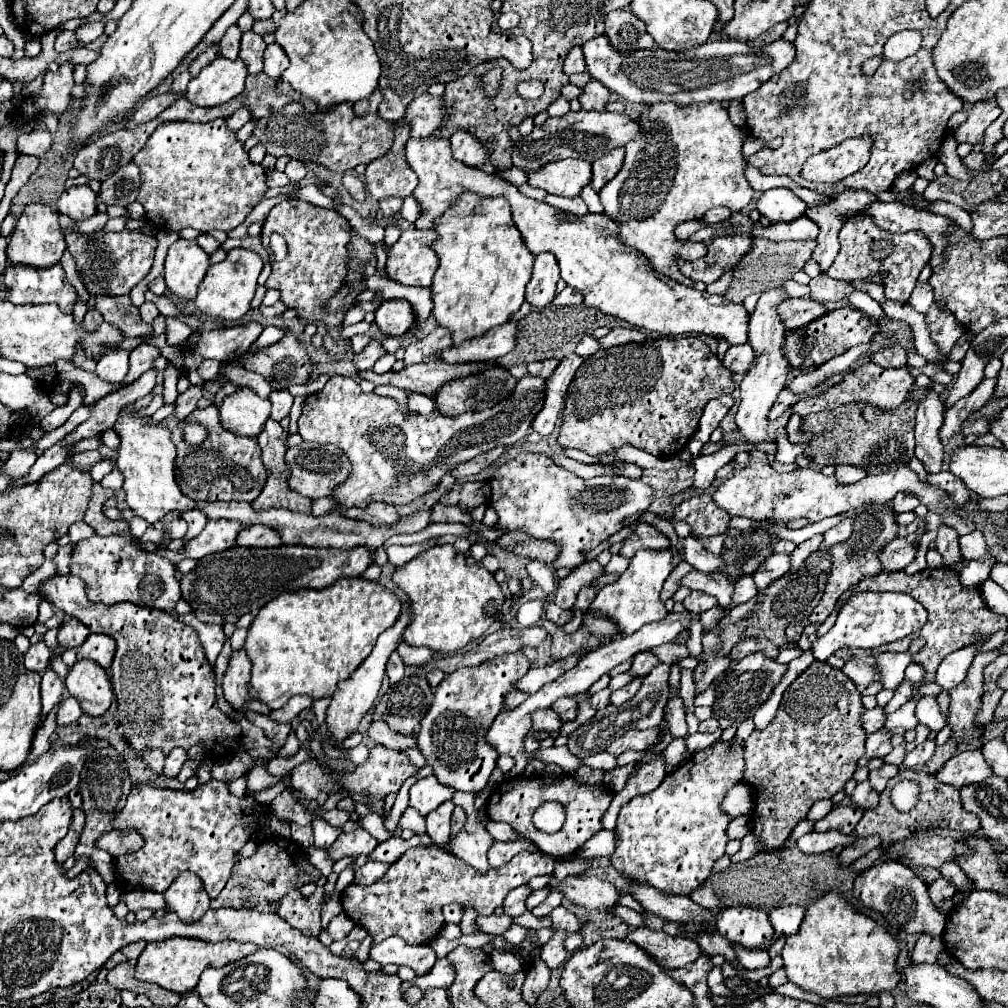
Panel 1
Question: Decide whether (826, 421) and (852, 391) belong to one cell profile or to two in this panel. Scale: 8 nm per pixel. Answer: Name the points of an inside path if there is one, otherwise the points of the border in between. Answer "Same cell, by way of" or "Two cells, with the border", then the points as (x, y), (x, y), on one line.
Two cells, with the border (803, 421), (810, 414), (832, 411), (836, 408), (841, 408), (843, 405), (860, 403), (861, 401), (883, 411), (893, 410), (907, 399)

